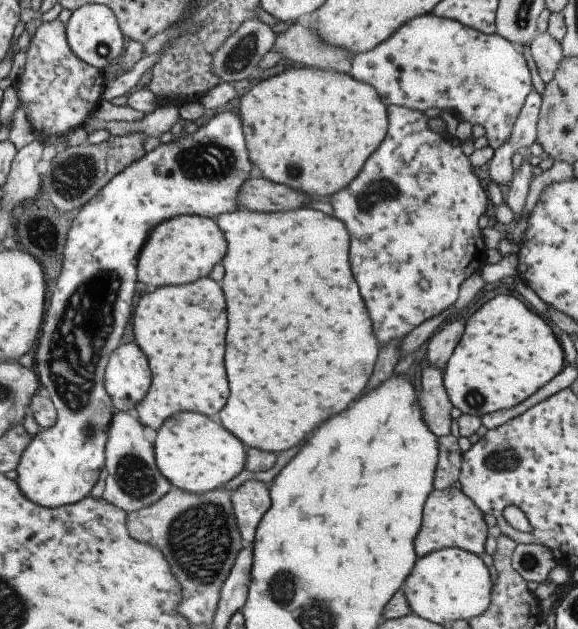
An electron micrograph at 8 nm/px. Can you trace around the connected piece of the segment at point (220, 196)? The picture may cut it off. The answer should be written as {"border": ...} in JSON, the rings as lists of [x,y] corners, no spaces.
{"border":[[[220,110],[211,116],[206,123],[197,126],[194,133],[181,134],[180,137],[173,139],[169,143],[161,143],[159,146],[155,146],[153,150],[149,150],[137,158],[118,172],[101,190],[97,190],[93,194],[93,198],[89,202],[83,204],[79,208],[77,215],[70,222],[70,227],[66,236],[65,246],[63,249],[63,262],[61,262],[61,272],[57,276],[57,282],[55,282],[55,288],[47,300],[47,308],[45,308],[45,316],[43,316],[43,324],[41,324],[41,332],[39,332],[39,338],[37,338],[37,348],[35,348],[35,369],[36,376],[38,378],[38,384],[40,387],[48,392],[49,400],[53,403],[56,410],[55,424],[51,428],[40,429],[40,431],[32,436],[32,439],[28,442],[24,451],[19,457],[16,466],[16,478],[17,488],[21,490],[21,494],[27,497],[29,502],[41,506],[41,508],[59,508],[60,506],[67,506],[73,504],[78,500],[81,500],[84,496],[90,494],[93,491],[93,486],[99,478],[99,472],[105,464],[105,444],[106,444],[106,432],[114,415],[113,406],[111,406],[111,400],[107,396],[107,392],[104,389],[104,368],[106,367],[109,356],[117,348],[117,344],[121,342],[121,336],[125,332],[125,326],[130,321],[131,312],[131,300],[133,300],[133,294],[135,294],[135,284],[137,284],[138,278],[136,277],[136,264],[139,251],[146,241],[148,234],[153,230],[160,222],[173,218],[174,216],[181,215],[197,215],[200,217],[215,219],[225,212],[235,212],[235,210],[241,209],[241,206],[237,206],[237,192],[241,188],[241,184],[245,184],[245,180],[249,180],[252,176],[256,175],[256,171],[252,168],[251,162],[249,162],[249,156],[247,154],[247,148],[245,148],[245,140],[243,138],[243,130],[241,130],[241,118],[239,114],[231,112],[231,110]]]}

